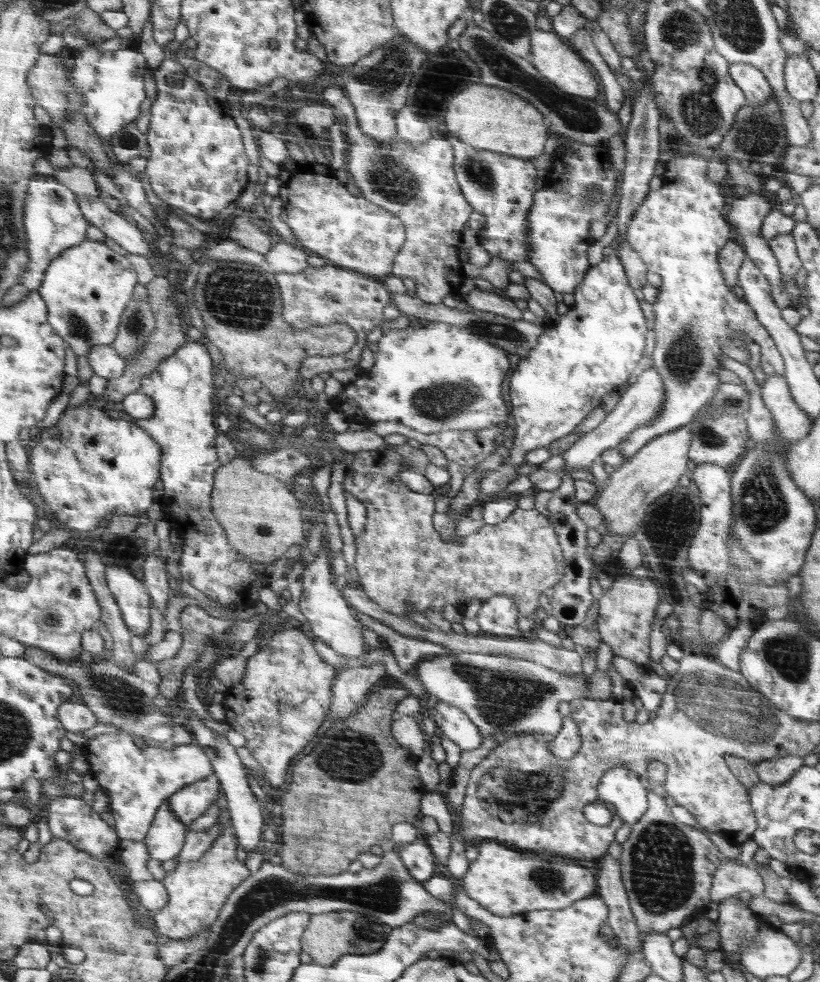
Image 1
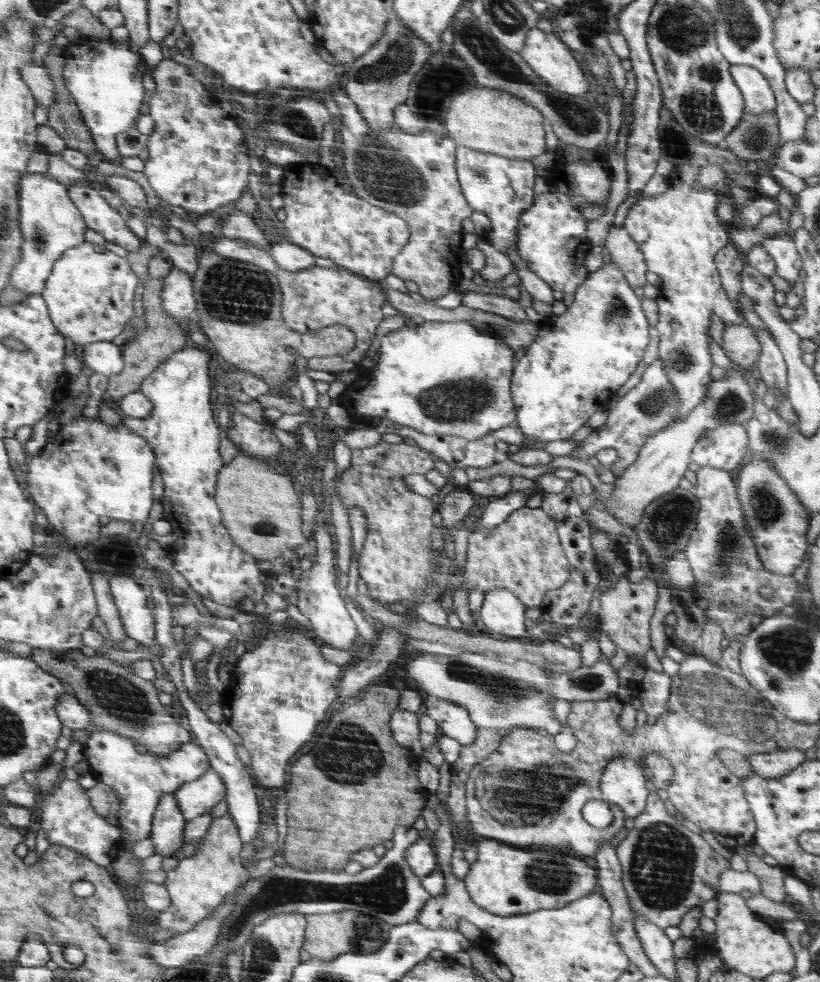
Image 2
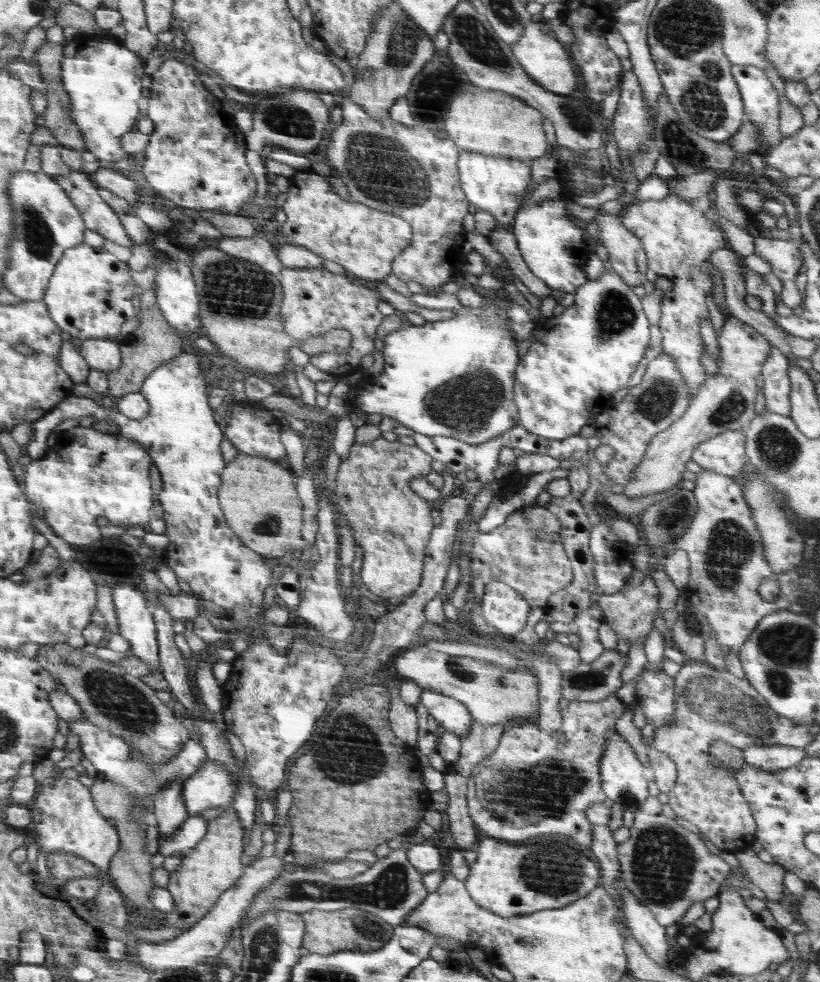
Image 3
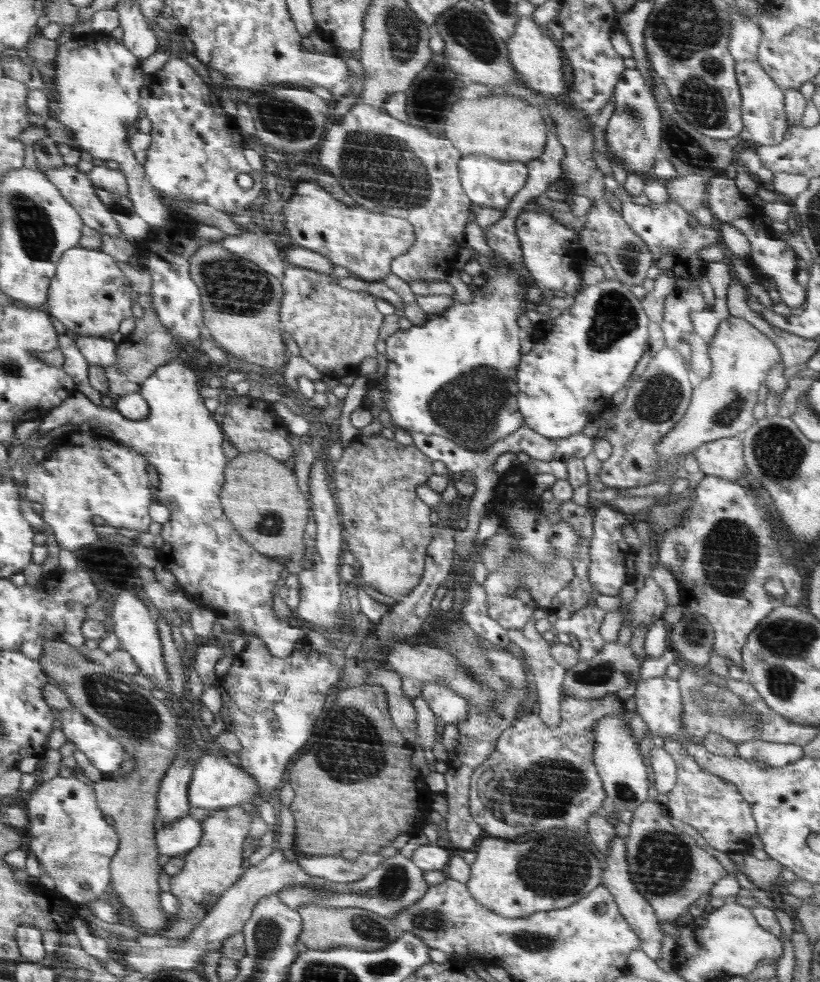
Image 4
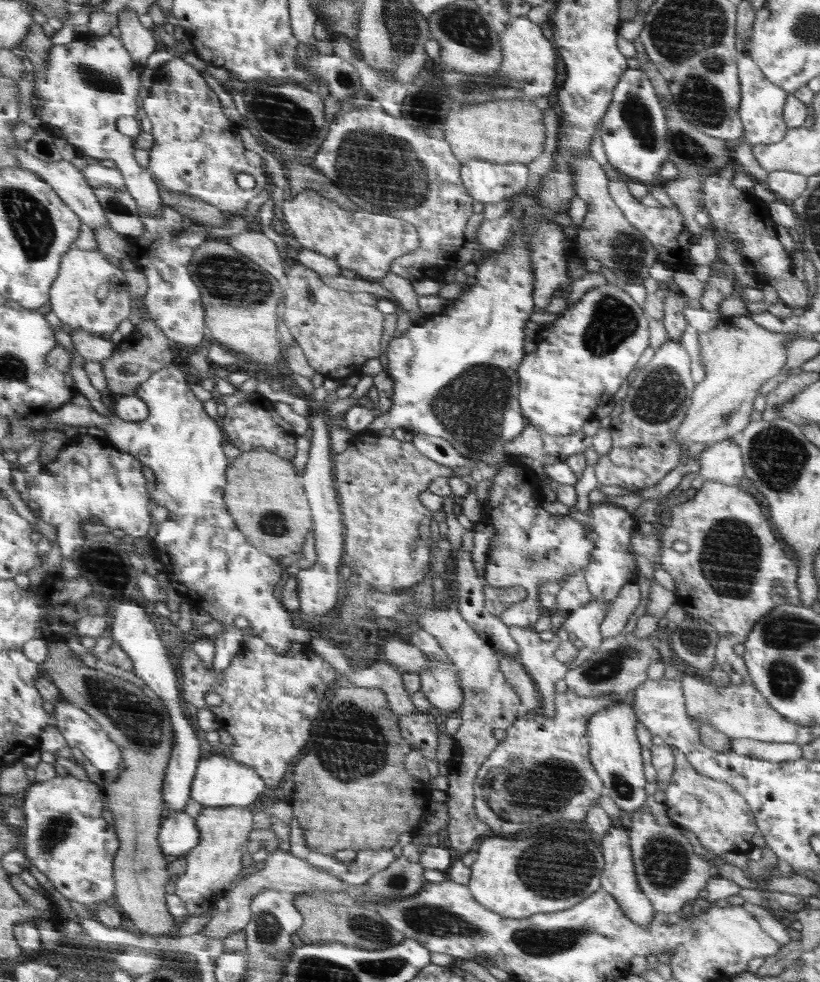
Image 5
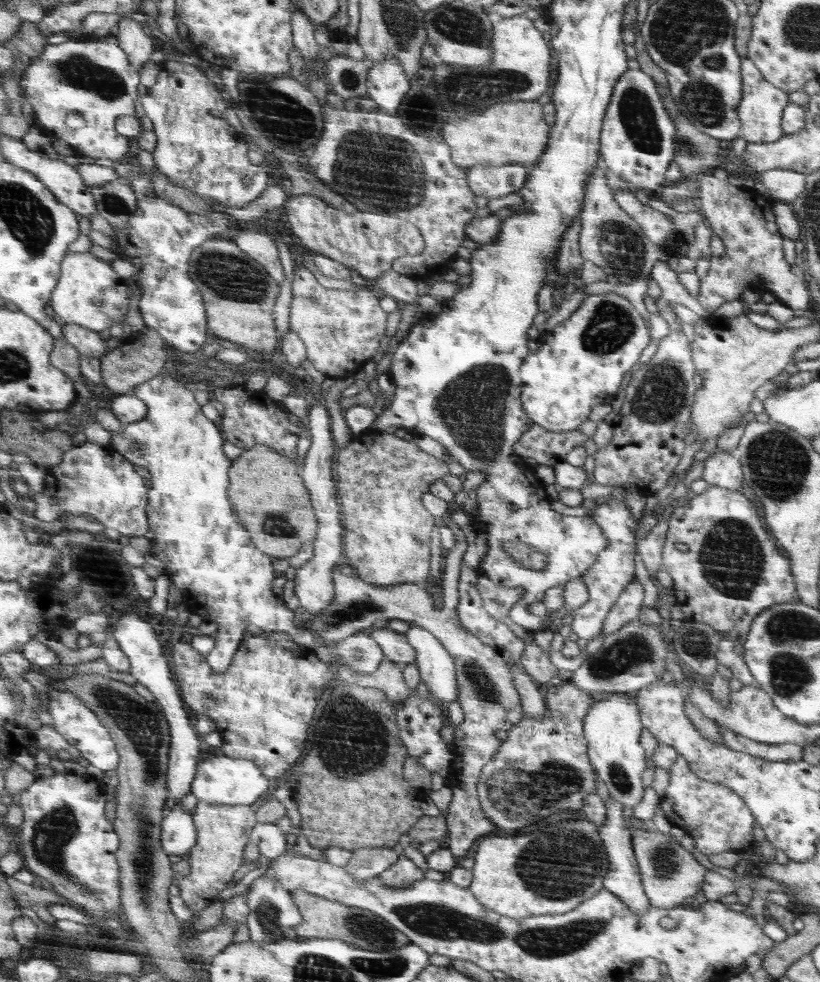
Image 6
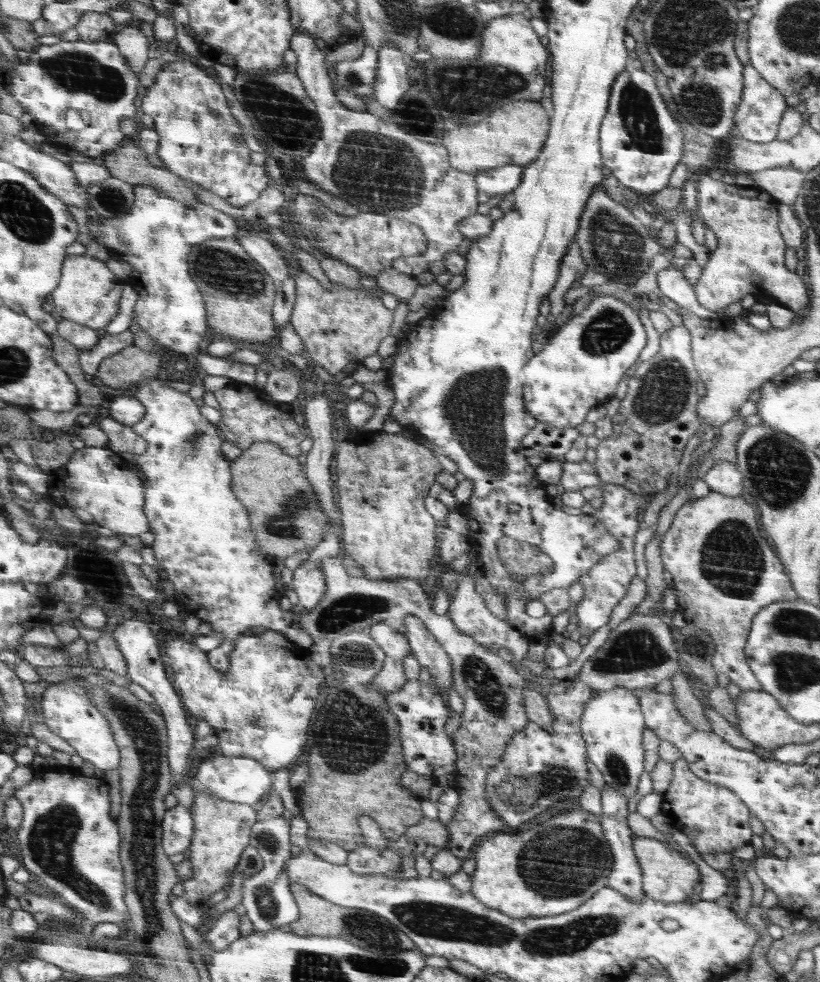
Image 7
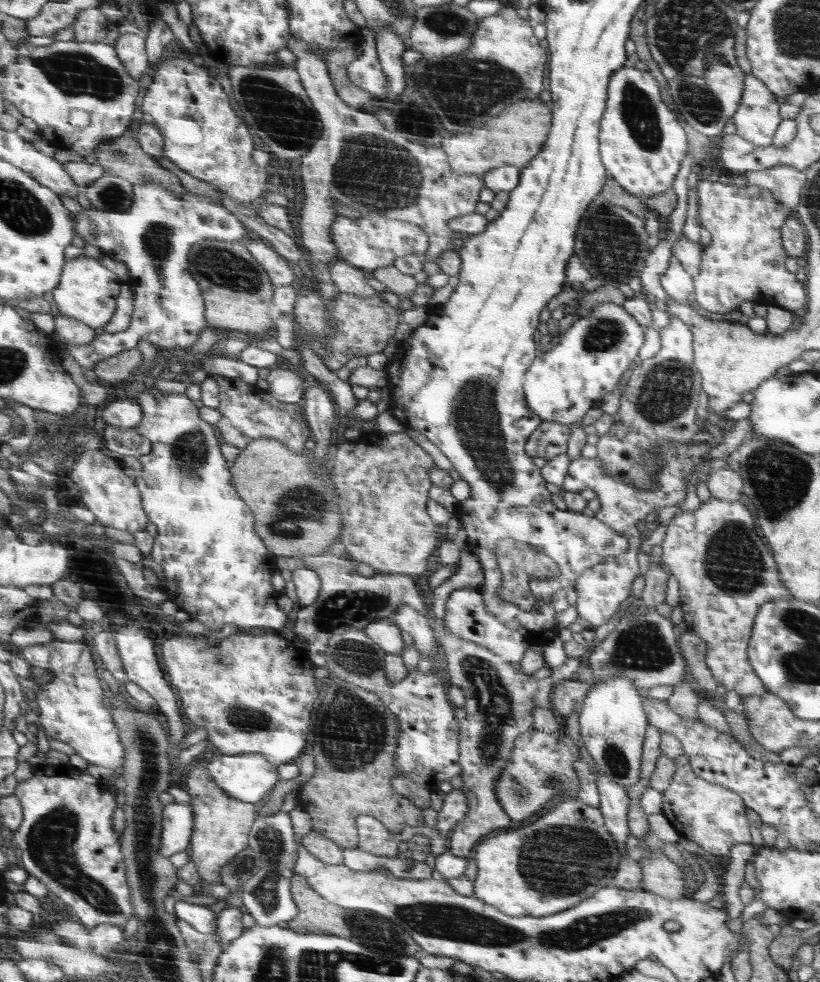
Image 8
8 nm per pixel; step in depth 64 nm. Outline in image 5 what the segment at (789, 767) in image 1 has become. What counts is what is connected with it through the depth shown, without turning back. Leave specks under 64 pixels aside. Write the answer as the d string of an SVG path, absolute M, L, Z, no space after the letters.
M730 739L731 750L742 756L780 764L803 758L801 746L793 742L766 742L754 739Z

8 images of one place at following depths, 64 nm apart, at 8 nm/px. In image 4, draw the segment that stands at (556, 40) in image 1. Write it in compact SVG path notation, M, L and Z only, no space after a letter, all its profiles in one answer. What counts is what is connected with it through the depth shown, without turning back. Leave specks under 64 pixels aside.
M522 16L516 23L513 35L504 39L508 54L507 58L512 63L514 71L517 72L517 78L533 92L549 96L549 94L564 94L568 88L568 82L564 80L562 72L562 52L554 40L544 36L540 28L532 22L532 18Z

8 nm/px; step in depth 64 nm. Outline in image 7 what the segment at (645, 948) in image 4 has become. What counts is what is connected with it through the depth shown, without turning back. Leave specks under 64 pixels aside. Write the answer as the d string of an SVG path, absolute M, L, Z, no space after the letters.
M605 785L601 790L602 832L613 851L613 871L609 875L609 886L616 892L626 895L626 900L642 902L645 899L644 874L640 861L637 859L636 849L633 847L632 829L628 823L628 802L619 792Z

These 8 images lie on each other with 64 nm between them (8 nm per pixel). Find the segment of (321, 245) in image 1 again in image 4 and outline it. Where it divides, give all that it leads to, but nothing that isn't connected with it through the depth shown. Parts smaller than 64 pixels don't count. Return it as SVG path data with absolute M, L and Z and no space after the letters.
M315 180L296 184L293 187L293 195L284 204L281 212L285 216L285 221L280 225L281 235L289 235L301 247L326 255L332 264L344 266L350 273L365 281L382 281L392 272L393 260L405 255L416 242L412 223L386 213L372 212L357 205L348 207L330 196Z

